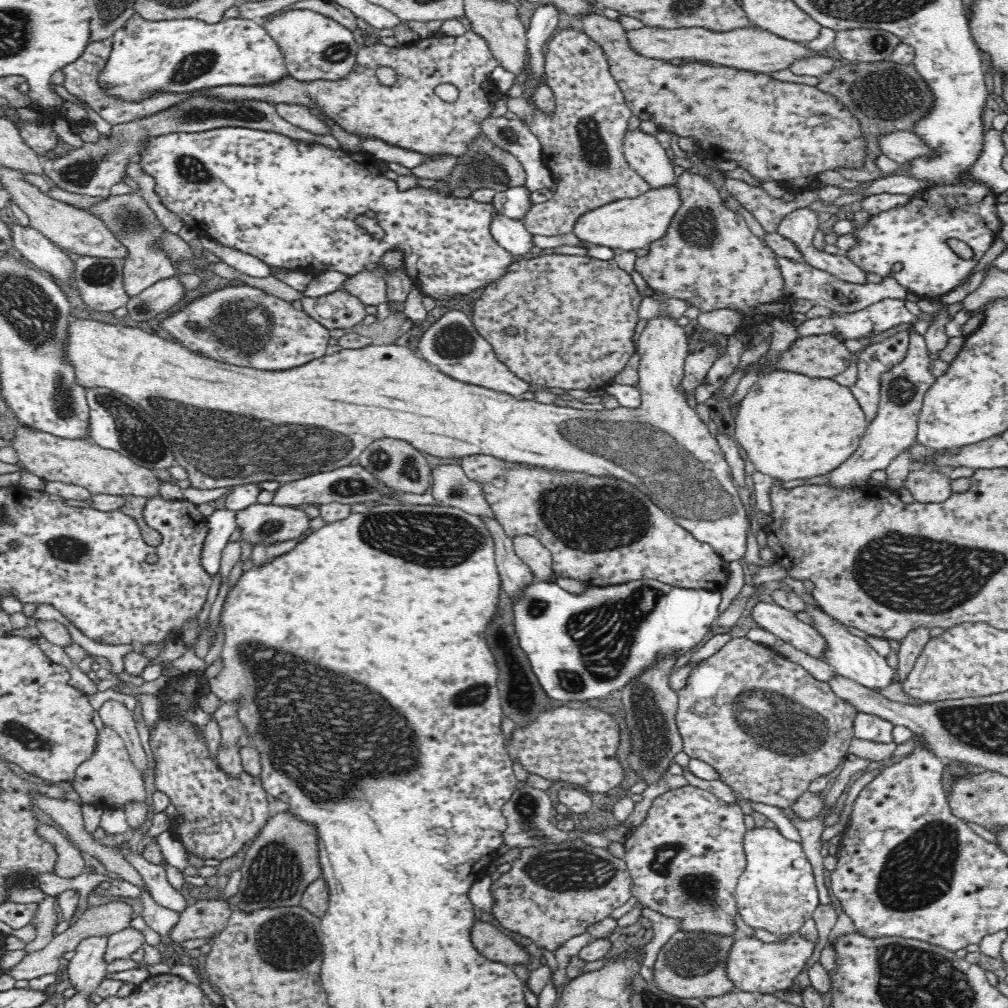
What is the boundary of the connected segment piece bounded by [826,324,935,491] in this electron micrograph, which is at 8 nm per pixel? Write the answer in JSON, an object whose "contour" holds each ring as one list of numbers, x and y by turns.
{"contour":[[913,324,906,329,909,334,909,346,906,358,902,364,894,366,890,372,882,376,879,405,876,416,868,423,866,430,860,437,858,450,840,466,828,473,830,489,848,489,849,487,862,488,869,486,872,473,885,471,888,465,898,454,914,445,917,440,918,417,922,408,923,396,926,390,933,385,935,377,930,374,928,357,924,337,913,328]]}

